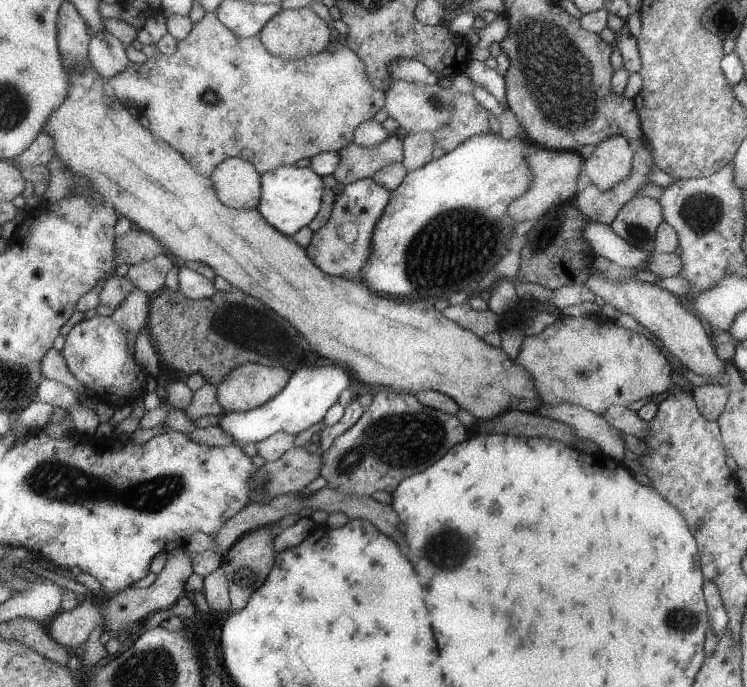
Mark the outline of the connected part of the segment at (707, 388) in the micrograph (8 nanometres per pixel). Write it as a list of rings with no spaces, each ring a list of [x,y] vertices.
[[[712,382],[704,384],[704,386],[693,387],[691,391],[700,414],[706,420],[711,421],[717,421],[720,418],[730,393],[728,385]]]

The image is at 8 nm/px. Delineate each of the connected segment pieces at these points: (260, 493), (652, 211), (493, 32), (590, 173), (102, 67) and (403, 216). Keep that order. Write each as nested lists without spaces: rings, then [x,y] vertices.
[[[292,447],[278,460],[258,467],[251,480],[251,503],[268,502],[276,496],[295,494],[309,482],[320,477],[322,452],[311,453],[308,448]]]
[[[632,197],[618,211],[611,228],[634,248],[654,253],[658,228],[663,221],[663,205],[658,199]]]
[[[501,13],[496,15],[494,21],[485,28],[473,31],[470,59],[484,62],[490,56],[489,47],[495,42],[500,44],[508,36],[508,30],[510,30],[508,19],[504,13]]]
[[[615,136],[594,148],[585,161],[584,176],[588,176],[588,180],[602,192],[608,192],[627,180],[630,166],[632,150],[628,139]]]
[[[109,32],[93,35],[91,58],[92,66],[96,66],[96,70],[100,70],[100,74],[106,79],[114,78],[130,64],[126,55],[126,45]]]
[[[491,131],[471,136],[420,170],[408,172],[402,184],[391,190],[391,202],[375,229],[371,260],[361,282],[374,294],[413,300],[462,291],[470,282],[488,274],[510,238],[512,224],[506,220],[506,208],[511,208],[535,182],[535,172],[524,154],[526,147],[527,143],[518,137],[504,139]]]

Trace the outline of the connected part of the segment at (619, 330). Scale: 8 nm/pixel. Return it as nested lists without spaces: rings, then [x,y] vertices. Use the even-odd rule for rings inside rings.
[[[562,314],[540,334],[526,335],[515,361],[531,371],[544,405],[578,405],[599,415],[612,405],[627,407],[636,400],[663,394],[672,384],[670,360],[654,341],[643,334],[618,326],[599,314],[585,318]]]

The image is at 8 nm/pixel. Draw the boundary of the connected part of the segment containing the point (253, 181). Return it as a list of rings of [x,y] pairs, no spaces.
[[[230,157],[220,162],[210,176],[214,180],[219,198],[232,209],[255,209],[263,198],[262,174],[247,159]]]

